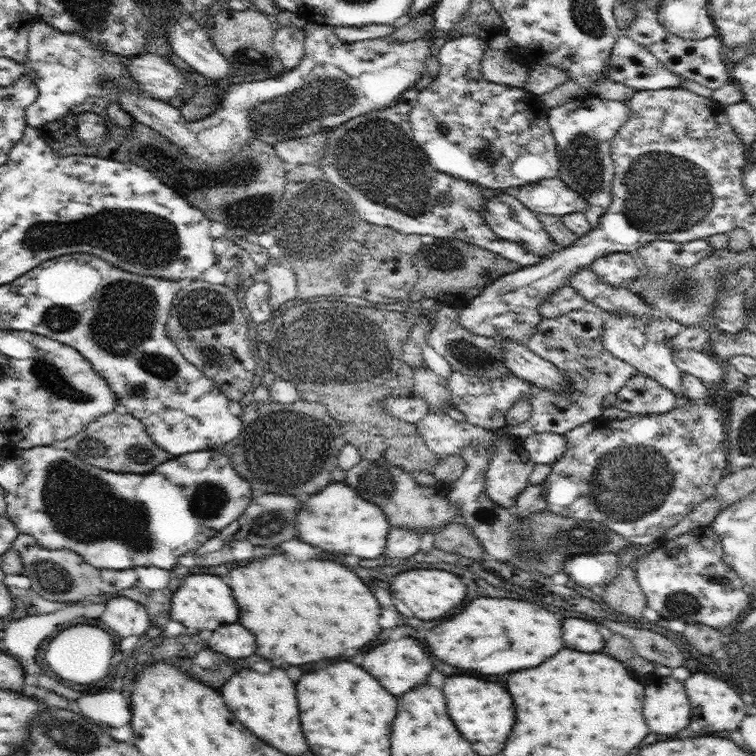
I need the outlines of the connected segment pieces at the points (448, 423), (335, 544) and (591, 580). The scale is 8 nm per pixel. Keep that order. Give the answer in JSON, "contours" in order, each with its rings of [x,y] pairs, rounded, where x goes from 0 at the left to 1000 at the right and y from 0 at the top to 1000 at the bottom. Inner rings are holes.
{"contours":[[[[566,546],[549,565],[561,585],[581,606],[607,598],[626,583],[639,587],[655,577],[651,569],[627,563],[619,557],[603,557],[590,546]]],[[[438,636],[423,653],[410,653],[399,661],[399,675],[394,680],[394,704],[397,712],[413,722],[439,730],[468,733],[479,738],[500,738],[511,728],[511,712],[519,696],[505,673],[488,661],[479,659],[456,638]]],[[[813,730],[761,733],[745,742],[743,757],[772,778],[800,778],[817,762],[819,739],[819,733]]]]}

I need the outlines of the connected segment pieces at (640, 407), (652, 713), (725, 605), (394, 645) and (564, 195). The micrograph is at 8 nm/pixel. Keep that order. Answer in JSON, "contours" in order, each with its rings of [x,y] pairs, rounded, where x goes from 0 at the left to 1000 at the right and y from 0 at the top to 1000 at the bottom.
{"contours":[[[[848,495],[833,500],[812,524],[813,536],[836,549],[878,548],[899,533],[888,516]]],[[[865,889],[860,892],[862,892],[862,897],[852,902],[852,910],[854,910],[854,918],[852,918],[852,947],[857,947],[854,958],[860,960],[860,968],[894,971],[899,966],[905,966],[913,958],[915,940],[910,921],[907,921],[907,913],[905,913],[905,905],[892,899],[889,894],[865,894]]],[[[939,694],[925,696],[889,713],[876,713],[858,725],[841,746],[841,766],[856,792],[856,802],[876,816],[876,823],[902,820],[929,824],[948,832],[979,817],[992,794],[979,765],[956,739],[952,710]]],[[[529,844],[526,849],[508,849],[503,854],[497,854],[495,860],[489,860],[484,868],[481,868],[481,876],[479,876],[479,884],[487,886],[516,918],[521,921],[529,921],[545,910],[550,910],[553,905],[561,905],[571,889],[571,873],[563,862],[563,857],[548,847],[548,844]]],[[[722,235],[677,253],[704,280],[746,286],[755,280],[775,280],[776,265],[758,253],[743,237]]]]}

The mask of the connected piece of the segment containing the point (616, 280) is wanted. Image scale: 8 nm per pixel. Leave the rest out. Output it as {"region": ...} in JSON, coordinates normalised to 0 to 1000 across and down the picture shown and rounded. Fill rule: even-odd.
{"region":[[[811,333],[794,339],[780,353],[794,370],[820,381],[831,381],[848,364],[839,341],[829,333]]]}

